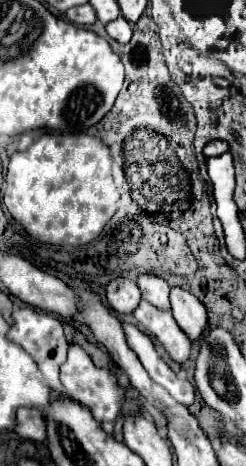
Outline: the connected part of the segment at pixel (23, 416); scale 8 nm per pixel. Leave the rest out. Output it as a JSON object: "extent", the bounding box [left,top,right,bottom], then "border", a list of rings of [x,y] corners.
{"extent":[16,407,47,442],"border":[[[20,407],[20,411],[16,411],[16,433],[24,439],[44,442],[47,438],[44,412]]]}

